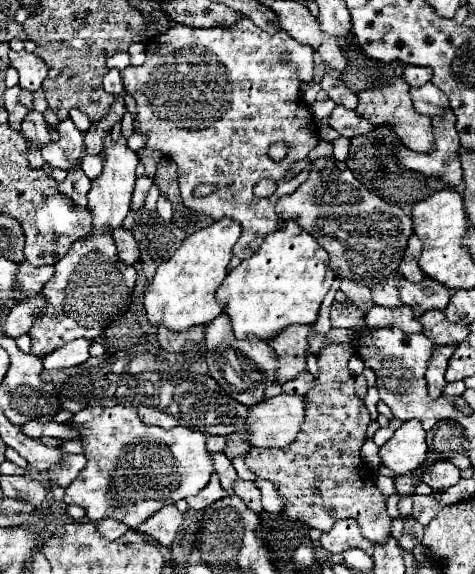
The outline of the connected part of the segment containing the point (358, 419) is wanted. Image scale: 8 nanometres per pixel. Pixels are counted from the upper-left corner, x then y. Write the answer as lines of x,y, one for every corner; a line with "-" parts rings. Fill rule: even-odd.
349,343
327,345
317,351
319,373
315,385
305,395
305,419
301,421
297,439
281,449
251,447
243,461
257,477
275,485
285,503
281,515
287,519
321,531
333,527
335,521
355,519
365,539
385,543
385,539
391,537
391,517
385,509
385,495
375,487
373,475
363,475
363,469
359,470
363,464
359,451
371,419
365,403
355,395
355,377
348,369
354,351

